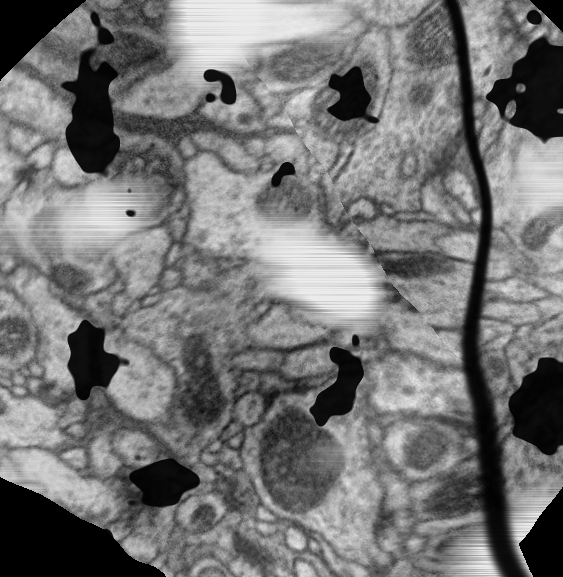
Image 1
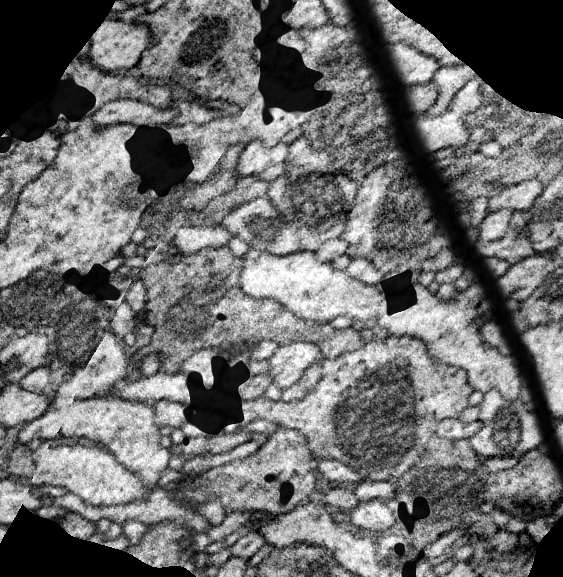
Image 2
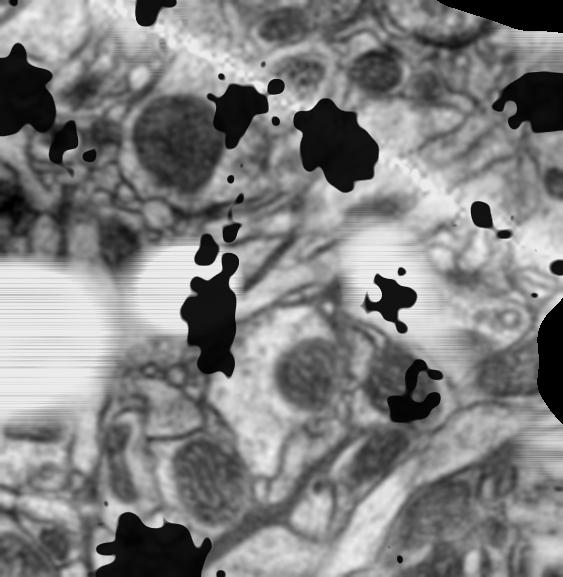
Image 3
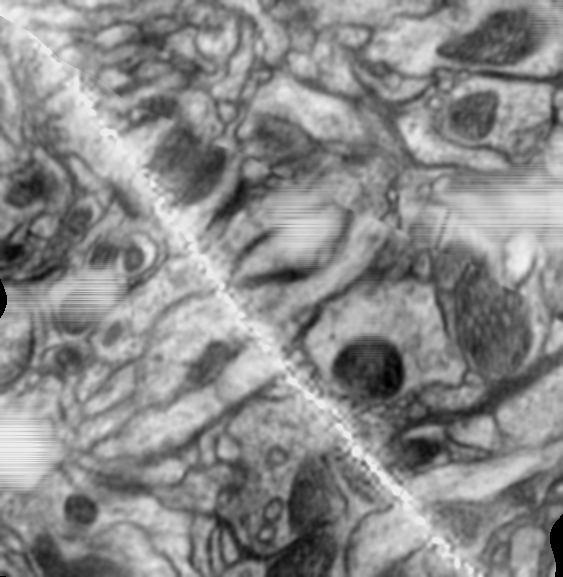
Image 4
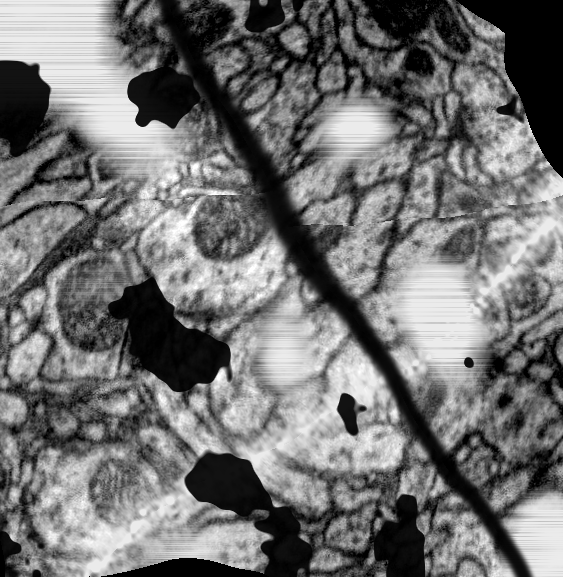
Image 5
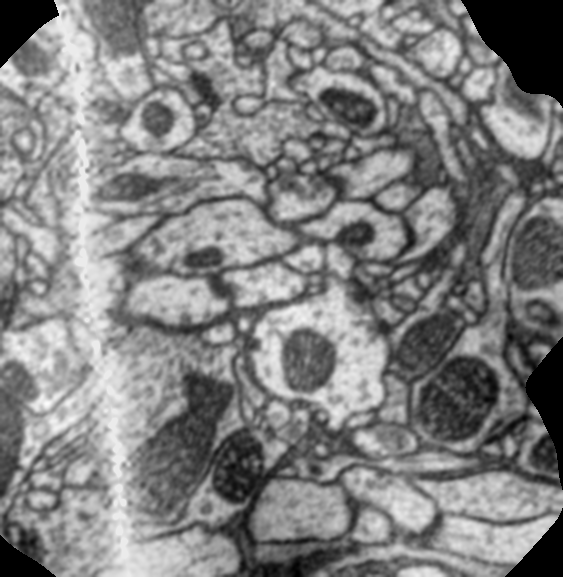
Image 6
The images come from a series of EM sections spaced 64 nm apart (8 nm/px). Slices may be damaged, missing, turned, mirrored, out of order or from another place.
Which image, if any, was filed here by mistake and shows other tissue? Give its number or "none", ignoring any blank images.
2

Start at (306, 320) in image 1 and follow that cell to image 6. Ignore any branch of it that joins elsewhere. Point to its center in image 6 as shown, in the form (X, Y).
(366, 232)

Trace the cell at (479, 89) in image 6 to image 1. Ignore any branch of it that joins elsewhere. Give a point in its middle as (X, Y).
(76, 458)

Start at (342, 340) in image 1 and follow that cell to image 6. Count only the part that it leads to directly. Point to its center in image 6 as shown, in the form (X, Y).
(294, 195)

